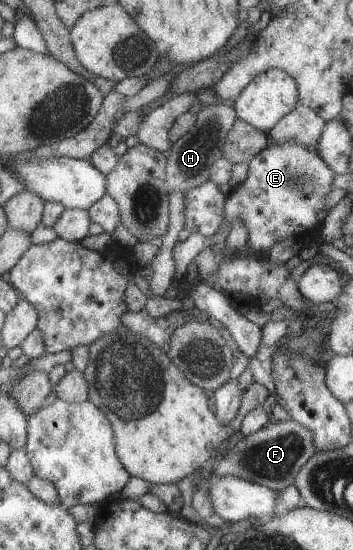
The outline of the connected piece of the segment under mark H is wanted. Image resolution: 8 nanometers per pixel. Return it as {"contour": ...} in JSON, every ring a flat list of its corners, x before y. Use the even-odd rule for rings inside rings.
{"contour":[[222,102,208,105,196,114,198,120,194,123,194,127,186,135,182,135,166,153,166,181,164,183,170,192,196,189,210,180,212,165,214,161,223,157,222,146,226,143,228,133,238,118,235,108,228,107]]}

